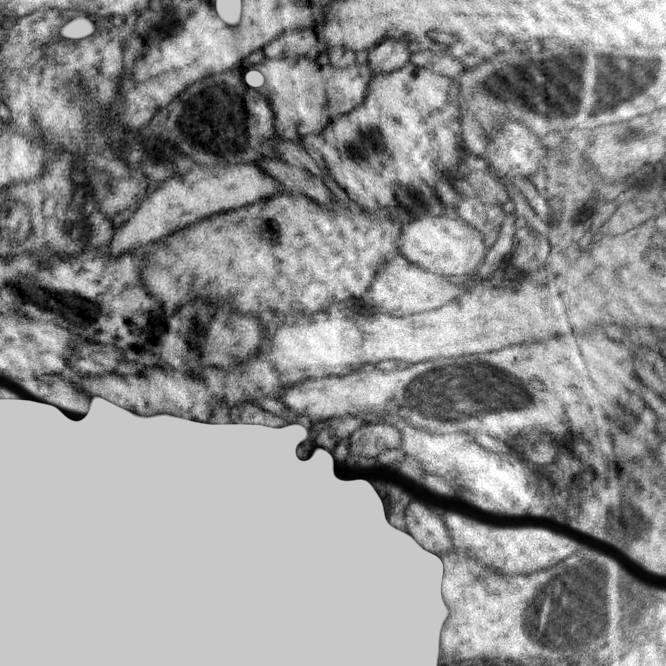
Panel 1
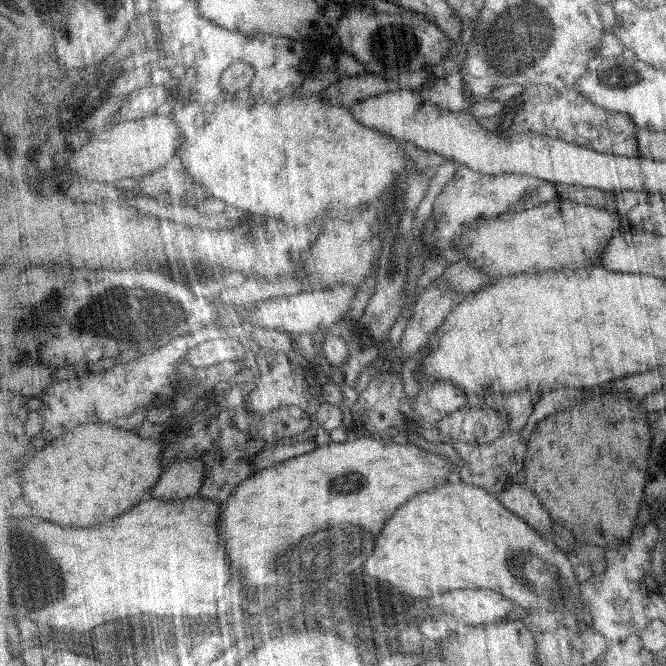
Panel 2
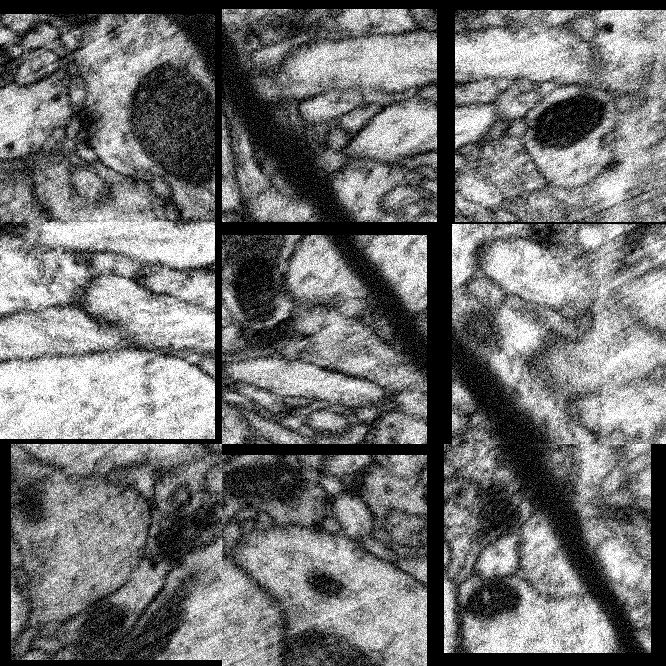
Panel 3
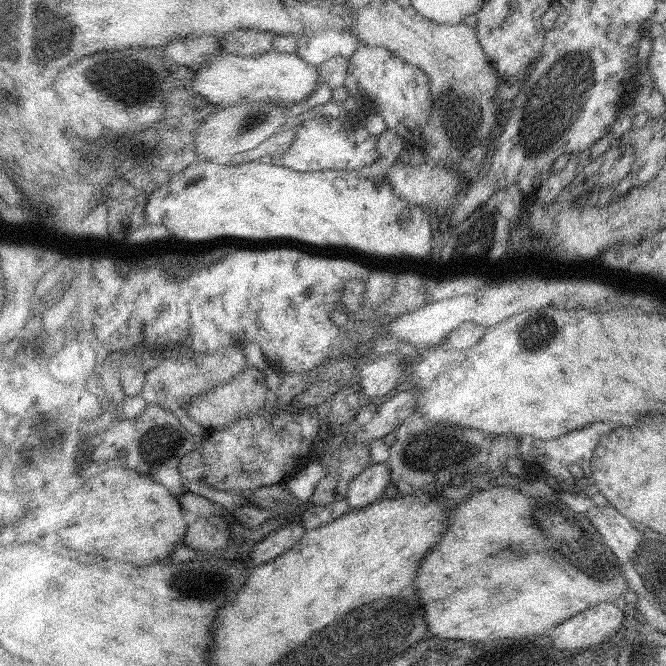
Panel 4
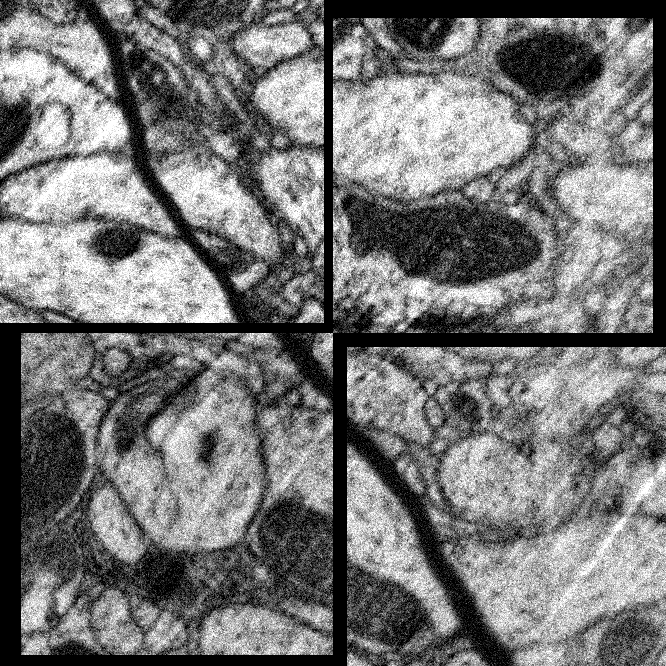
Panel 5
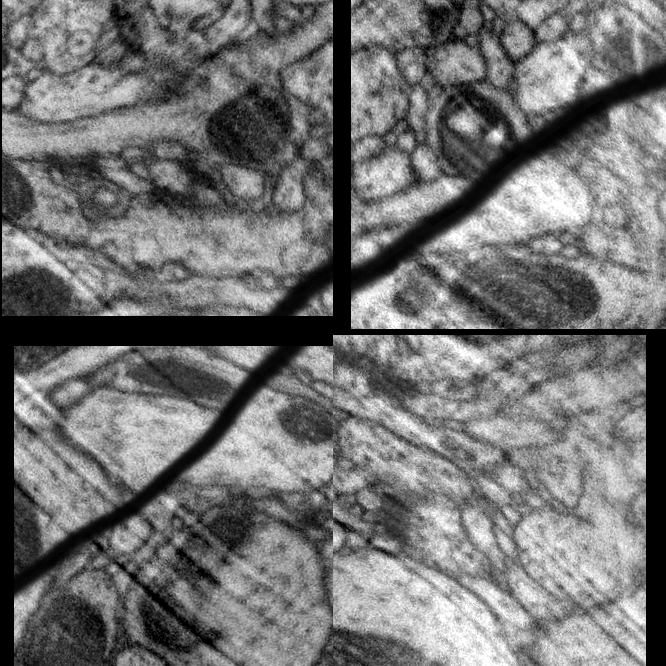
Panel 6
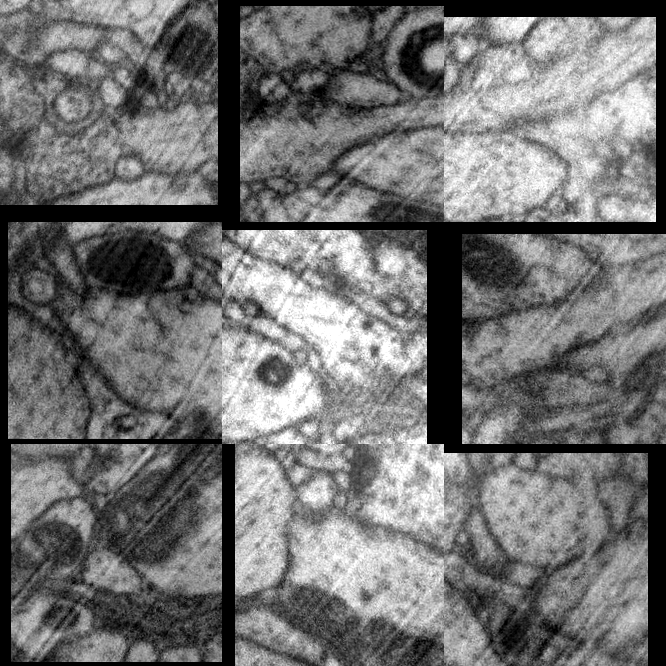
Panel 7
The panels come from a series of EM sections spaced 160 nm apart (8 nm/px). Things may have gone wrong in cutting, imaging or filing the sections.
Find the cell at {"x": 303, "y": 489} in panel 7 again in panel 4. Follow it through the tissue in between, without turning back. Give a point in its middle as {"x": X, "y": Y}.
{"x": 369, "y": 487}

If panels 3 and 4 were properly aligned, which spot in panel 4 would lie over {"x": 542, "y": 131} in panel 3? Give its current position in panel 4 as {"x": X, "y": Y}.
{"x": 154, "y": 93}

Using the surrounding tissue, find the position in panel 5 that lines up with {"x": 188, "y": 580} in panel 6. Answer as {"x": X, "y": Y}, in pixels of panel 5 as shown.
{"x": 166, "y": 414}

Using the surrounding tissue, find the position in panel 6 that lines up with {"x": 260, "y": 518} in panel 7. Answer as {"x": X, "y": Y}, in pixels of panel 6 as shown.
{"x": 307, "y": 589}

